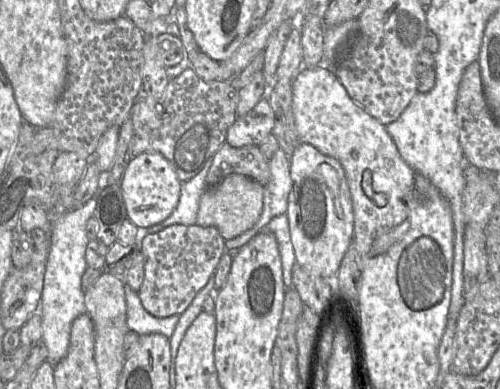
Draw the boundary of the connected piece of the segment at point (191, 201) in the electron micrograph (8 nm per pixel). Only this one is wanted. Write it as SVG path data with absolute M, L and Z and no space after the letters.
M208 159L197 175L186 182L182 182L178 204L168 218L150 227L138 228L139 234L156 233L173 224L195 225L197 223L200 198L207 189L206 176L211 164L212 159Z

